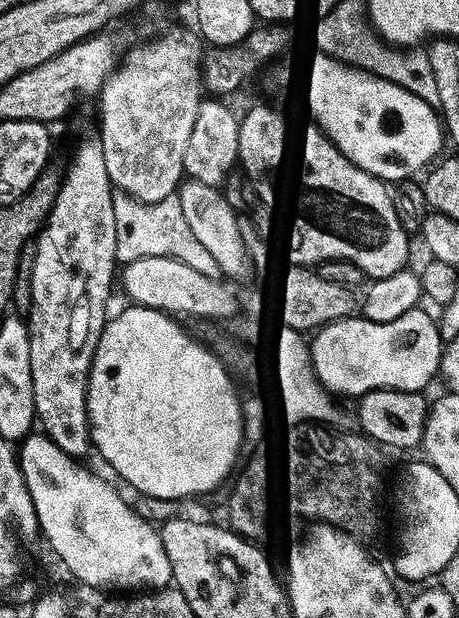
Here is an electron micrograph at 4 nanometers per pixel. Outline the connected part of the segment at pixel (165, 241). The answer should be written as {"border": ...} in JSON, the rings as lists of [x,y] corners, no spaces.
{"border":[[[117,193],[112,196],[112,219],[115,229],[115,253],[122,264],[145,258],[175,258],[207,278],[217,279],[222,276],[217,261],[203,244],[193,237],[174,200],[164,199],[156,204],[142,204]]]}

